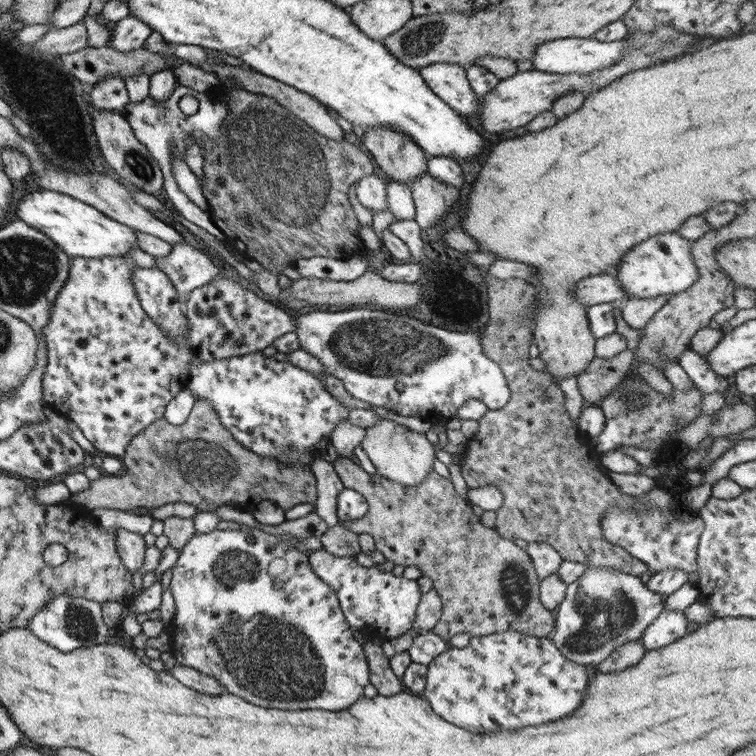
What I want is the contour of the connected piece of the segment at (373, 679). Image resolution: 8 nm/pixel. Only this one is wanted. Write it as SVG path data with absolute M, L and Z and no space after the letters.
M363 642L369 664L370 682L377 688L378 695L392 696L402 693L401 679L390 668L389 658L382 647L374 642Z

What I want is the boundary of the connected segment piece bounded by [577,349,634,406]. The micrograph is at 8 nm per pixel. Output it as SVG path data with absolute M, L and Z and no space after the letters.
M624 350L612 358L594 358L591 364L577 376L577 385L586 403L600 406L607 394L629 372L634 354Z

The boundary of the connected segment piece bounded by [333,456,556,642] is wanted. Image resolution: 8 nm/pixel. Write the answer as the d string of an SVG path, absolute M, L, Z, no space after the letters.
M338 456L333 462L335 471L345 488L360 491L368 501L368 512L360 520L340 522L352 532L368 533L374 537L375 549L395 565L416 566L423 576L432 579L442 601L440 620L433 628L447 642L452 636L468 632L472 637L492 633L518 631L535 637L550 637L555 628L556 614L548 610L539 597L540 580L528 553L513 541L500 537L495 528L486 527L474 513L468 499L458 495L451 478L444 478L432 470L416 486L404 486L376 473L369 475L348 457Z

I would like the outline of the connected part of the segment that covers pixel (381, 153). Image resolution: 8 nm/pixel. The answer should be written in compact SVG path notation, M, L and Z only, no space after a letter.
M368 127L361 145L378 168L394 182L412 184L428 171L428 154L400 131Z

